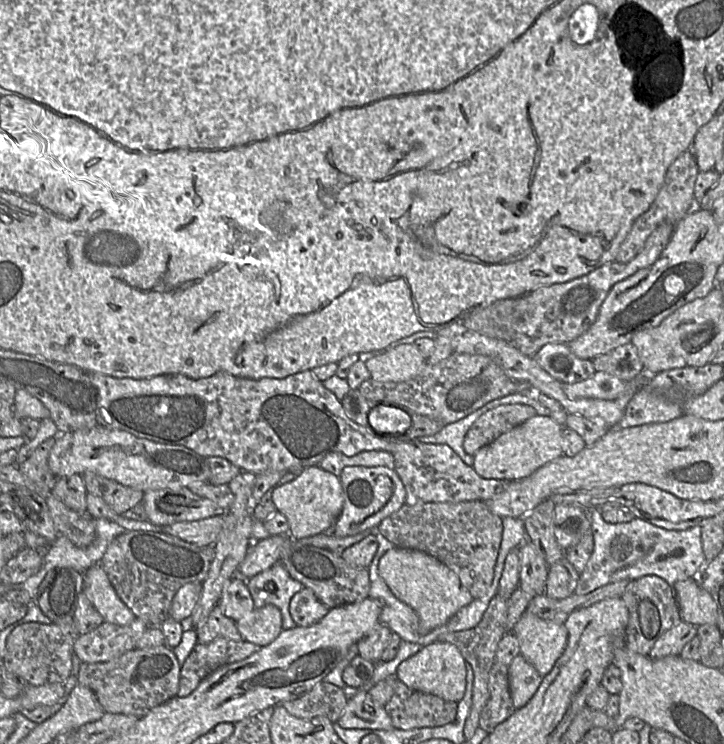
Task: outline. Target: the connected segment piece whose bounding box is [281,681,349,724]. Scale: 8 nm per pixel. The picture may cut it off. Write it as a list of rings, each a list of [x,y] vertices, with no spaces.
[[[322,681],[302,697],[283,702],[281,705],[297,718],[325,716],[333,724],[337,724],[348,701],[349,697],[342,688]]]

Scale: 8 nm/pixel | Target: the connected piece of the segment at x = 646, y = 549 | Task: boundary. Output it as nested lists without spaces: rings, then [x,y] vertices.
[[[586,509],[589,509],[594,549],[576,585],[574,593],[578,595],[590,593],[609,583],[633,581],[645,575],[656,575],[673,586],[678,580],[696,576],[707,564],[700,525],[686,530],[667,530],[641,518],[634,518],[630,522],[608,523],[602,518],[601,510]]]

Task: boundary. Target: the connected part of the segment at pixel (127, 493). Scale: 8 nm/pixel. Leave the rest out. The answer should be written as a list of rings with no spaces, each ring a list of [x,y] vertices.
[[[93,472],[83,475],[87,493],[104,500],[117,515],[124,515],[143,502],[145,492],[100,476]]]

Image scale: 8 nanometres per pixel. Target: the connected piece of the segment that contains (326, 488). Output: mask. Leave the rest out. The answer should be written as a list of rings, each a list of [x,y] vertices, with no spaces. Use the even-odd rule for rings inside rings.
[[[310,466],[300,470],[291,482],[275,488],[272,500],[288,521],[289,536],[299,541],[323,533],[335,524],[343,509],[344,492],[340,477],[319,466]]]

